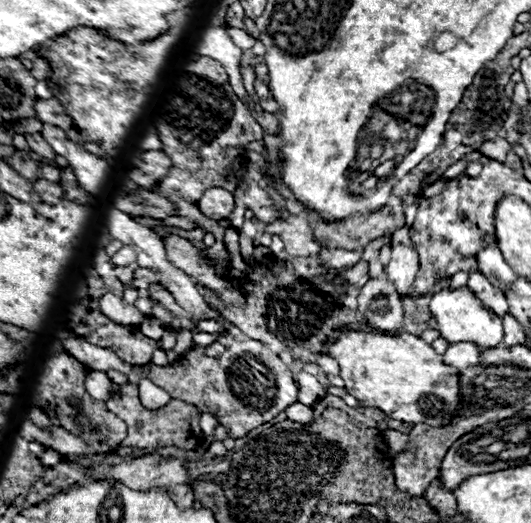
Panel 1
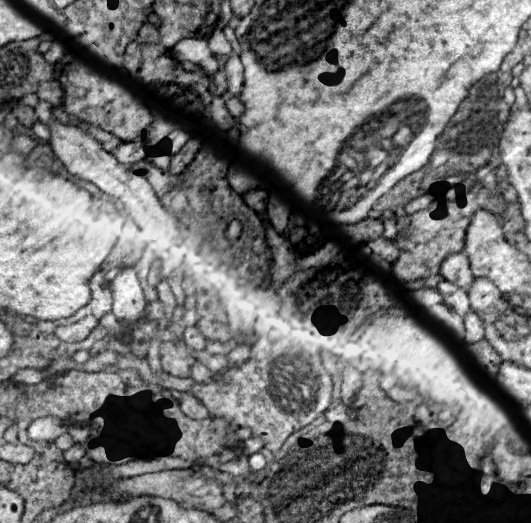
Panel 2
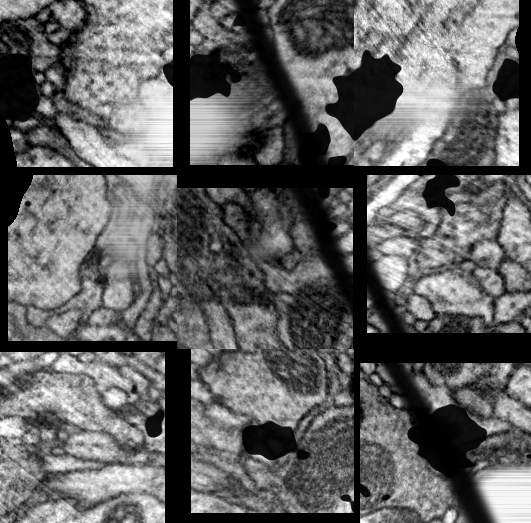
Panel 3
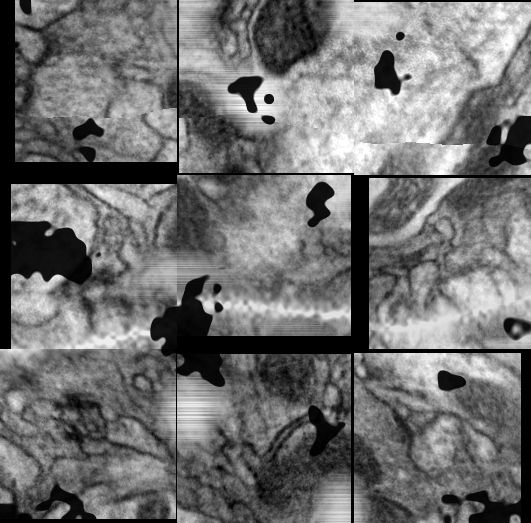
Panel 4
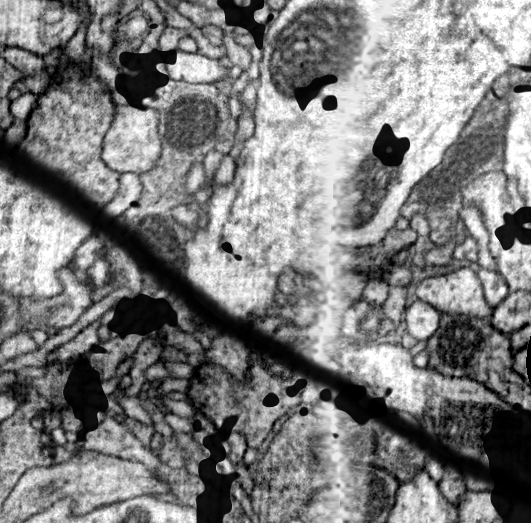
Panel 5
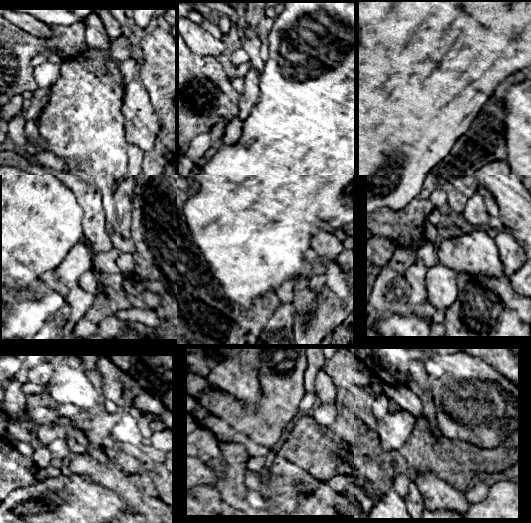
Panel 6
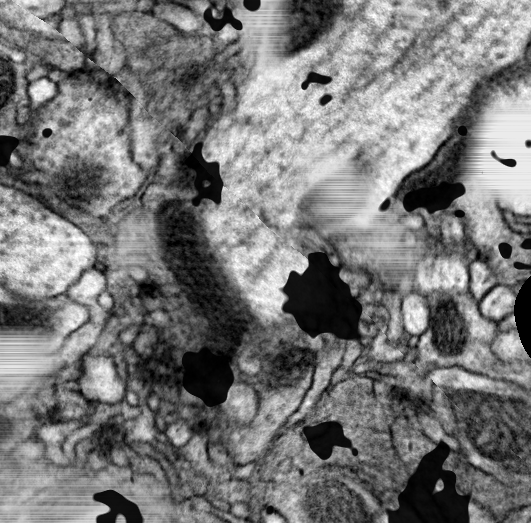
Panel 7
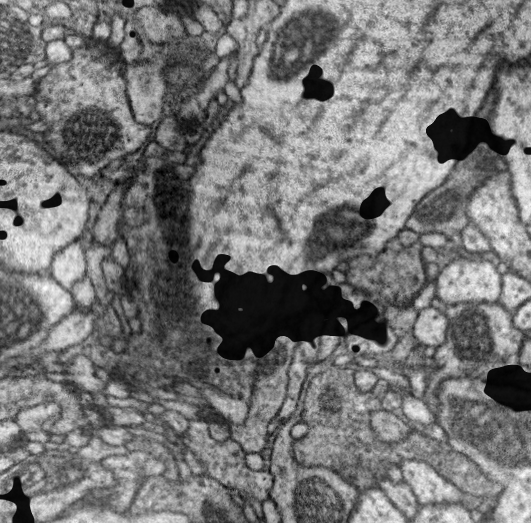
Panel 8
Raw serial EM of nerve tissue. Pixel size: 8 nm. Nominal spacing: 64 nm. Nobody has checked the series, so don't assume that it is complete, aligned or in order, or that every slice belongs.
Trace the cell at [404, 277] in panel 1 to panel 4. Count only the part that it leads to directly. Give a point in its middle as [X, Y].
[424, 274]

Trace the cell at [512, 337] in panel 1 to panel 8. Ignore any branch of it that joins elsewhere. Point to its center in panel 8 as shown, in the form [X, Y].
[530, 316]

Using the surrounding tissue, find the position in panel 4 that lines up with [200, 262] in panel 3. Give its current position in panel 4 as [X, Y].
[200, 253]

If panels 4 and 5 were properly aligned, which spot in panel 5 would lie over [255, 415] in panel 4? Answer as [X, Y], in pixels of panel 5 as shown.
[246, 403]

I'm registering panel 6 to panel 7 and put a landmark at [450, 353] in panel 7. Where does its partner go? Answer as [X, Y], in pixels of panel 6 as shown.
[479, 330]

